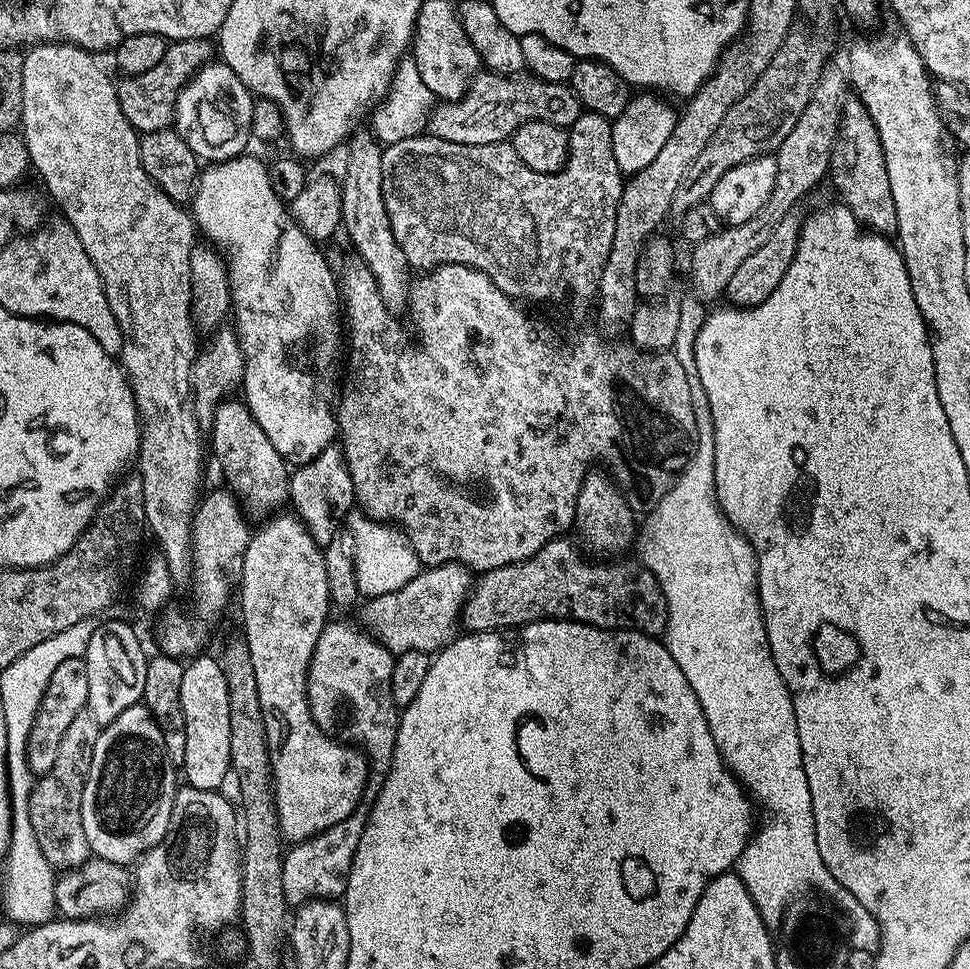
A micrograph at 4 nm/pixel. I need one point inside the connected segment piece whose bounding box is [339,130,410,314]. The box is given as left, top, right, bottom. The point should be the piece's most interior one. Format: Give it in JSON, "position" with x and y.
{"position":[363,210]}

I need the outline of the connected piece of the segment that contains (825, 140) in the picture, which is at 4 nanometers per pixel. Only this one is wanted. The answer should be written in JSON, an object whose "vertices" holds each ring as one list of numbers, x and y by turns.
{"vertices":[[833,66,825,67,824,73,814,86,814,94,810,94,810,102,806,102,806,110,802,110,802,118,794,122,794,130,786,134,786,142,774,153,776,158,776,173,774,174,774,190,770,198,750,218,741,224,729,224,721,227,719,232,710,234,710,238,702,238,702,242,691,245,692,251,692,288,697,300,709,302,725,295,728,291,730,277,755,254,770,234,782,226,782,218,790,214,790,210,801,203,800,199,819,182,828,176,828,160,832,156,832,141,836,139,836,129,840,126,842,97,845,95,846,76]]}

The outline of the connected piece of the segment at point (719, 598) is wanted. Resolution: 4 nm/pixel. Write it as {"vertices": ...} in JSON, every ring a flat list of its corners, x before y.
{"vertices":[[698,382,692,386,692,401,696,415,696,450,669,483,668,491,651,505,652,513,642,520,638,532,639,563,654,574,668,607,668,621,662,633,662,642,668,647,670,658,674,658,678,670,686,674,686,682,690,682,690,690,694,690,698,706,702,706,702,714,710,726,710,734,714,734,714,742,724,763,743,784,749,797,759,807,760,804,764,807,764,825,761,828,759,825,753,831,743,854,734,865,734,871,746,886,754,906,760,909,762,922,769,929,777,929,790,898,799,897,803,888,817,888,825,892,820,894,839,909,843,919,852,923,846,928,851,947,862,948,868,942,864,940,871,936,873,939,879,928,874,914,870,914,866,906,854,898,854,894,850,894,832,877,830,870,826,870,826,862,822,862,822,854,818,854,810,782,806,782,806,772,802,766,802,746,798,742,794,706,786,682,782,682,782,674,778,674,778,666,774,666,770,642,764,629,756,552,748,539,726,519,724,511,716,502,712,419,706,394]]}

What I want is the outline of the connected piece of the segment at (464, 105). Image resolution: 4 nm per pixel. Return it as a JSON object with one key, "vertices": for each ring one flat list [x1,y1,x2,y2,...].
{"vertices":[[481,70,468,83,463,98,440,102,433,107,426,132,446,142,470,146,503,144,511,141,512,135,531,120,550,122,565,130,571,129,581,111,580,99,568,84,546,82,531,74,499,76,497,72]]}

